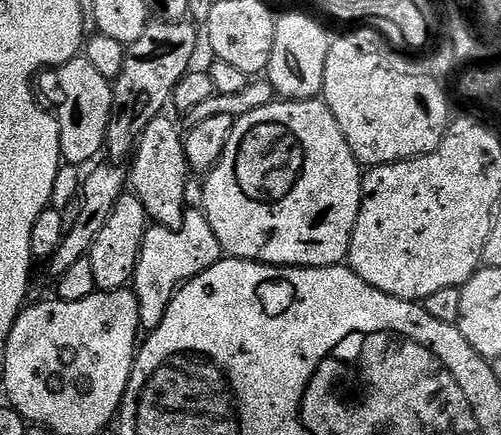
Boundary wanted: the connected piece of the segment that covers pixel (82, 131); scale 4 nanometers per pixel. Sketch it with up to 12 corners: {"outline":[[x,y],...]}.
{"outline":[[86,58],[40,72],[62,163],[104,151],[115,97]]}

